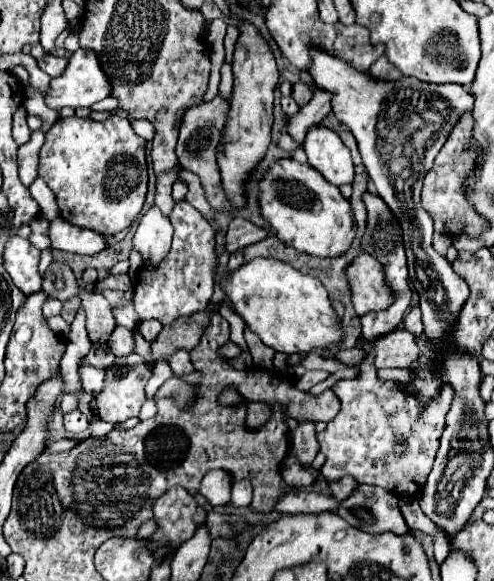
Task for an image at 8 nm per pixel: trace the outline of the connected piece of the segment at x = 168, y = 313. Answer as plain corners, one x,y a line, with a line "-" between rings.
185,200
177,202
169,220
173,220
175,236
171,252
157,270
141,270
133,294
135,312
141,320
159,320
163,326
173,324
179,316
191,316
207,308
213,294
213,274
217,268
215,256
215,230

